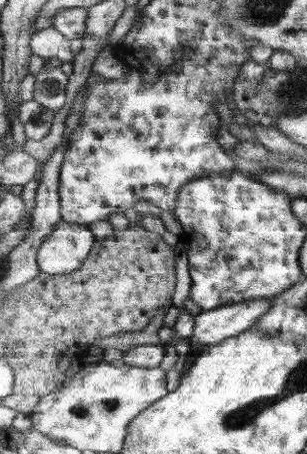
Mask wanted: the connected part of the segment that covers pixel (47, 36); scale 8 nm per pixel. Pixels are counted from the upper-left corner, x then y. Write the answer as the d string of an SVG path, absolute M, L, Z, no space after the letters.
M56 27L43 28L41 31L34 32L30 49L34 55L45 59L45 61L57 58L62 63L73 65L76 55L70 48L70 42L71 40L61 34Z

